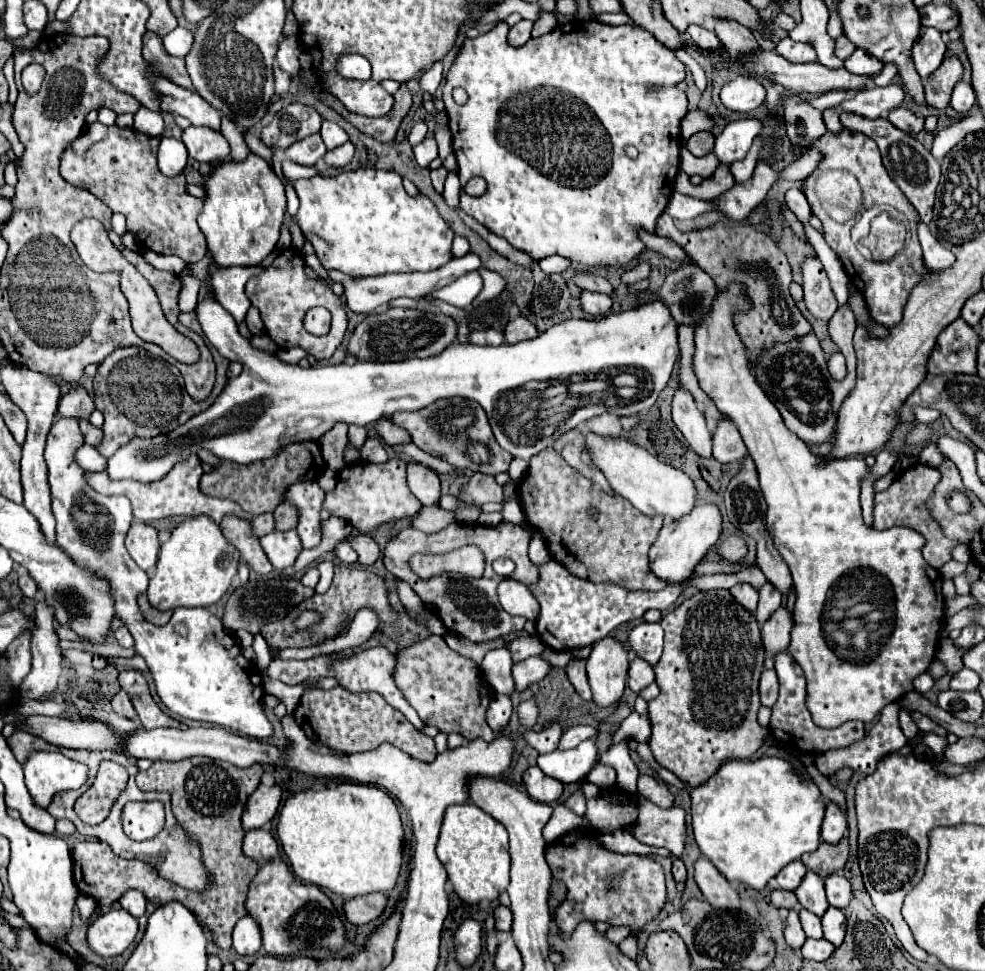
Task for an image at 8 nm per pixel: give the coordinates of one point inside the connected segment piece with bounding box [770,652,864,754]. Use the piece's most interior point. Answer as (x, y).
(791, 724)

